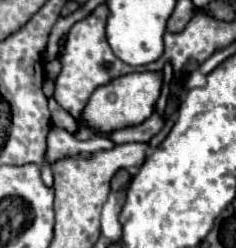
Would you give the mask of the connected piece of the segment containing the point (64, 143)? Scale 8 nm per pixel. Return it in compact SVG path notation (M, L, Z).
M52 128L48 134L48 160L56 162L58 158L64 156L74 156L74 154L88 154L88 152L98 152L98 150L108 150L114 144L102 136L92 136L90 140L78 140L76 136L68 134L62 128Z

